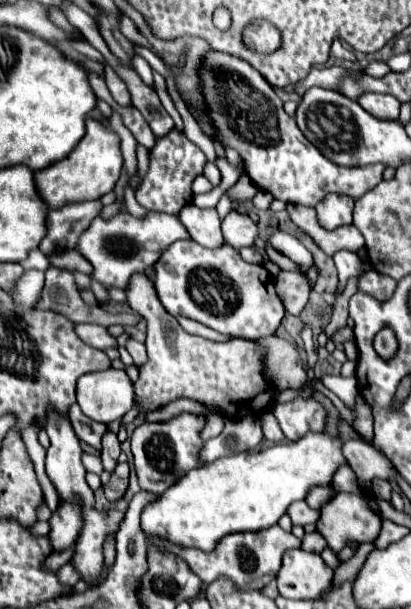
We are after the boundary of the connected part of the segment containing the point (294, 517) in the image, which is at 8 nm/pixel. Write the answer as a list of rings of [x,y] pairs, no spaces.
[[[297,501],[289,507],[289,517],[293,521],[293,525],[309,525],[309,523],[315,523],[319,519],[320,510],[311,509],[305,501]]]

